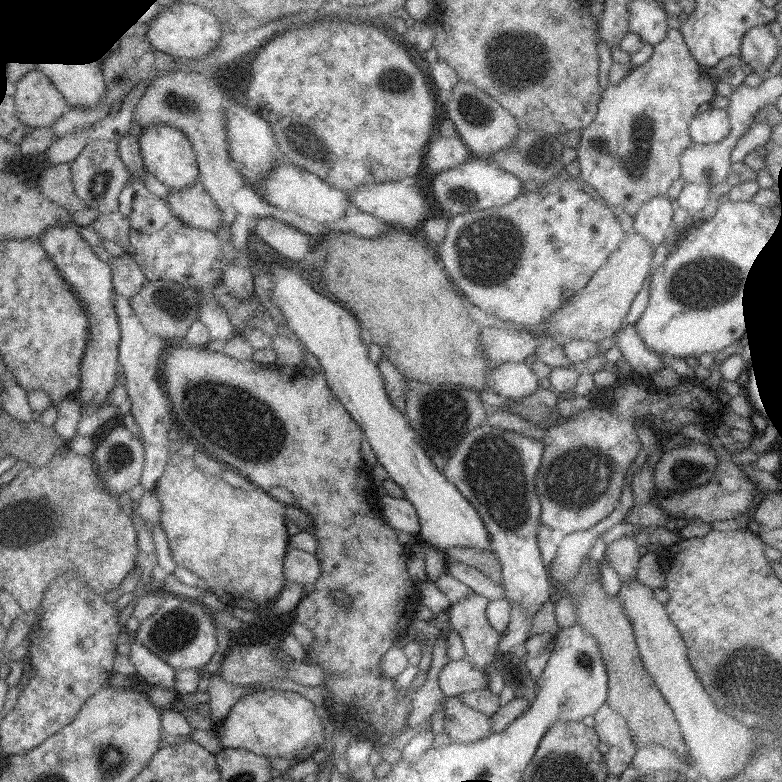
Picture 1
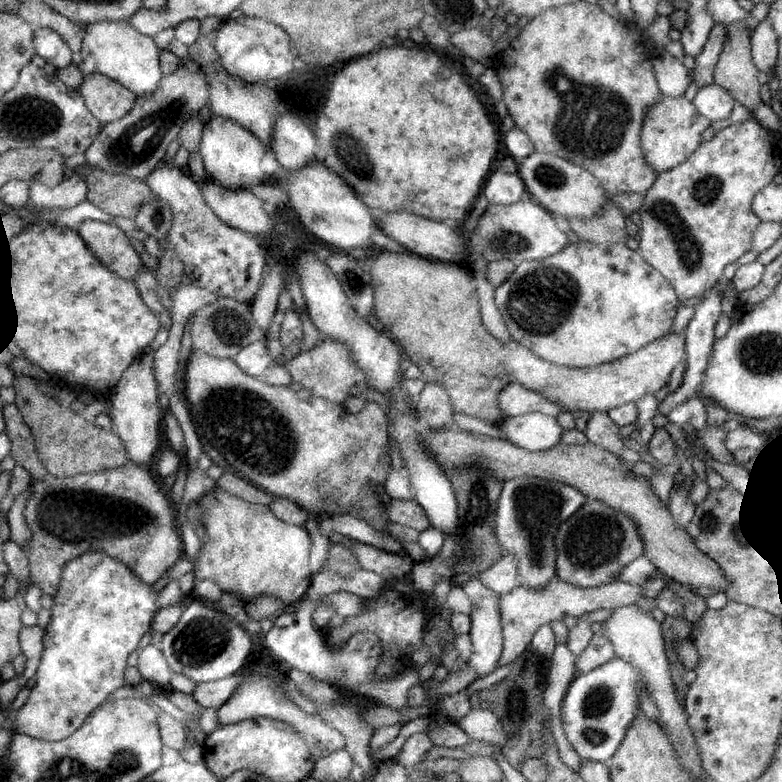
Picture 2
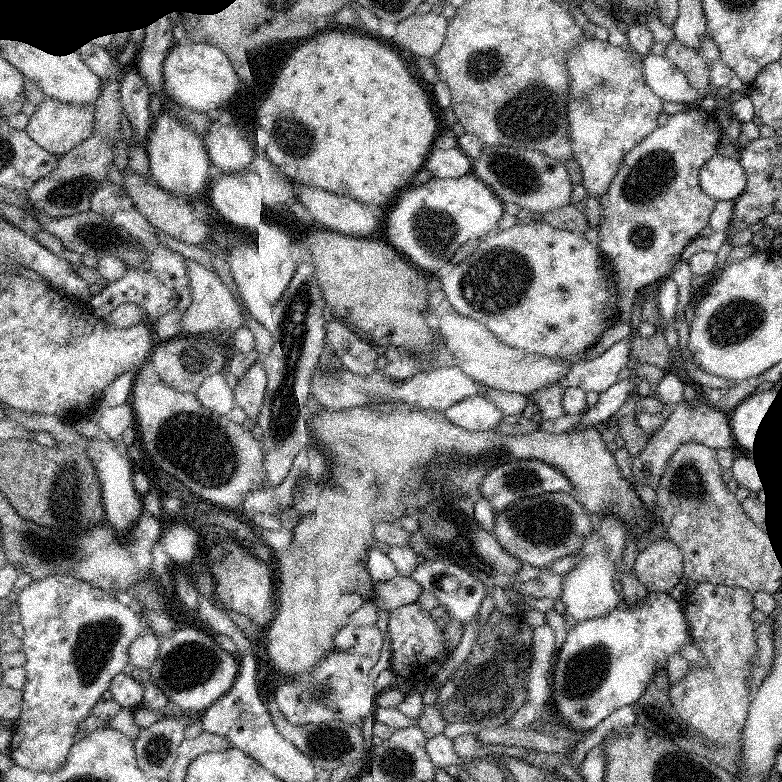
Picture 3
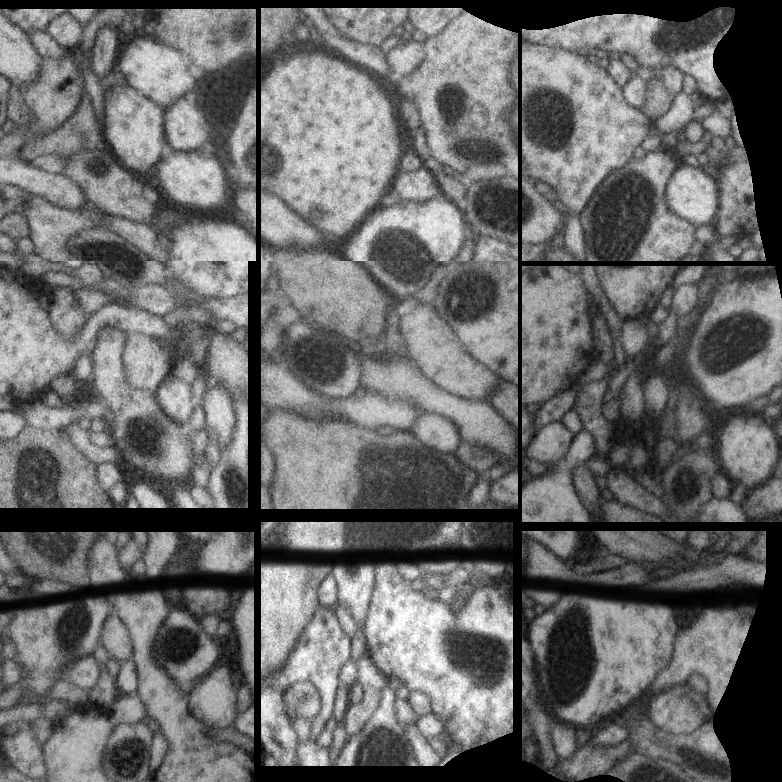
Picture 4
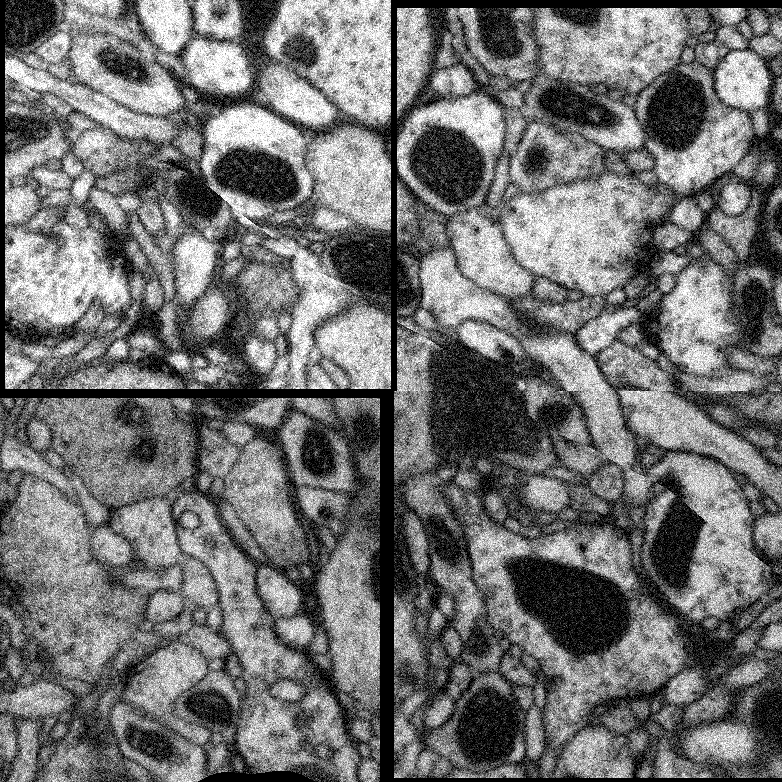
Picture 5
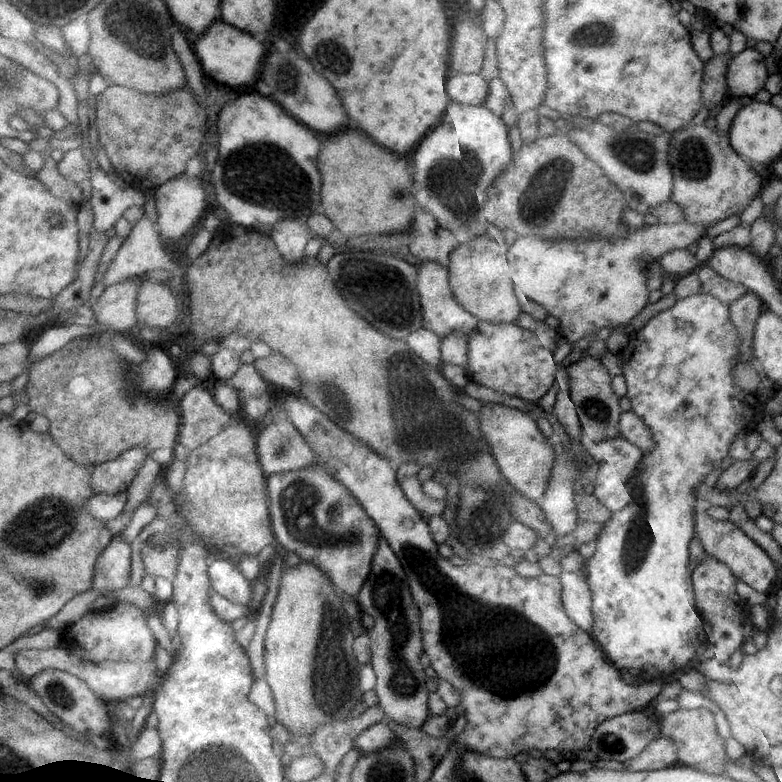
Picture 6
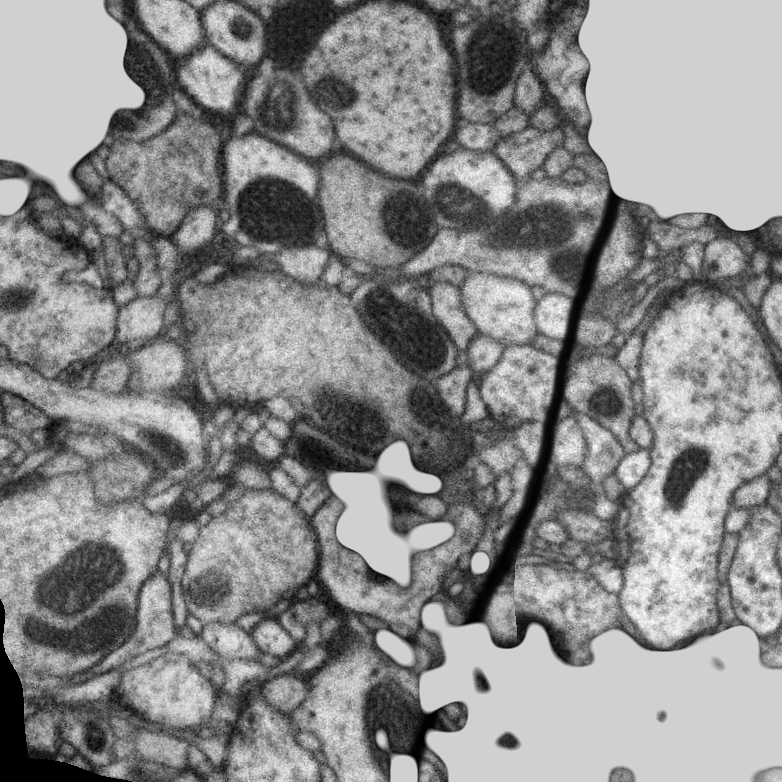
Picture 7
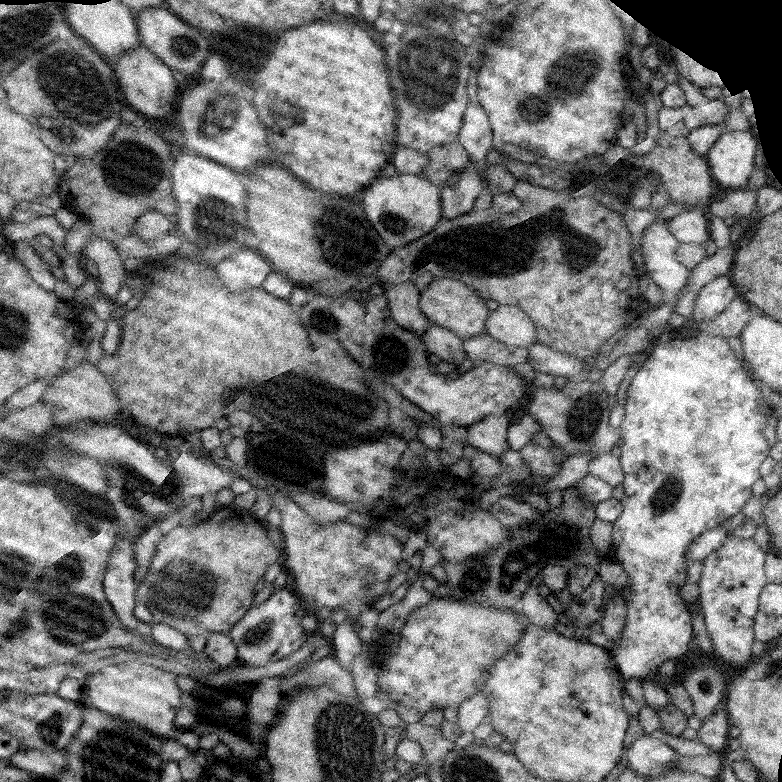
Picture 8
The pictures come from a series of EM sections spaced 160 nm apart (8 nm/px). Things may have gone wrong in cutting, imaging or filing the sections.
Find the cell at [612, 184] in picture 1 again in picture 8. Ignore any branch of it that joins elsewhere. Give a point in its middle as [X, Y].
[692, 227]

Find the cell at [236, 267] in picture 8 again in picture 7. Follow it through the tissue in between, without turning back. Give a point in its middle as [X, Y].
[304, 264]

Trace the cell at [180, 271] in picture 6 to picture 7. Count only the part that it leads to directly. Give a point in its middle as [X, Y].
[143, 318]

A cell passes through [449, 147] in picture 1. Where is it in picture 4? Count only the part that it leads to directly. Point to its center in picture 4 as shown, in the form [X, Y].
[421, 185]

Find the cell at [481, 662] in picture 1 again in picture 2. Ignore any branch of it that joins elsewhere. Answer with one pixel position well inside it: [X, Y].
[487, 634]

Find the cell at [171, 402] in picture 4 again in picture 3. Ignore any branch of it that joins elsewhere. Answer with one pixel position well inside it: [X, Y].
[216, 395]

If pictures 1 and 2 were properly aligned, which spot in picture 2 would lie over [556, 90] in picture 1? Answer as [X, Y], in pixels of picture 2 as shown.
[626, 149]

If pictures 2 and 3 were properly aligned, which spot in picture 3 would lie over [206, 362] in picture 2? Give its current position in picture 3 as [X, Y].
[170, 393]

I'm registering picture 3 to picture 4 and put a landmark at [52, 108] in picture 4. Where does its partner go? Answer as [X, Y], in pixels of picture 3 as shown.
[81, 106]

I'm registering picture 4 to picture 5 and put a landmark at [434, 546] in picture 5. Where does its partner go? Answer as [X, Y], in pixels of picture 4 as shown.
[337, 586]

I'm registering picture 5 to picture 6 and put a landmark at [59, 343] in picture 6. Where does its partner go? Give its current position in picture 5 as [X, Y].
[91, 380]

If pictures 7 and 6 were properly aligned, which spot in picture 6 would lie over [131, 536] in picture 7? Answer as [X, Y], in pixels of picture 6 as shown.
[97, 482]

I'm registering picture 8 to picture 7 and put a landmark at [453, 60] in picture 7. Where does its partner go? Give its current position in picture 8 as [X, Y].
[401, 83]

